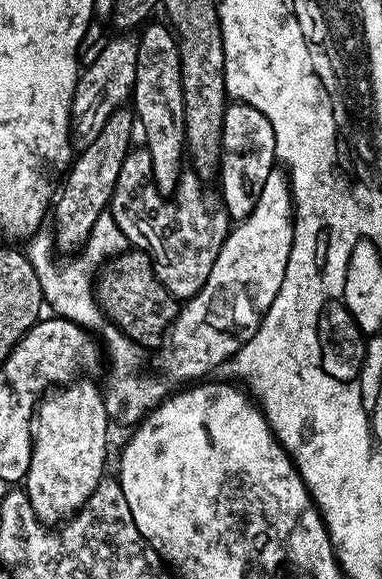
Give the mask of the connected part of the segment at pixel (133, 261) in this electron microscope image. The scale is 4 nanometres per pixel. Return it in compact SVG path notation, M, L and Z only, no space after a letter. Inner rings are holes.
M126 248L124 253L108 262L100 274L95 293L106 318L116 323L122 334L139 347L160 346L177 317L178 298L172 297L167 287L159 283L153 270L153 260L141 249Z

